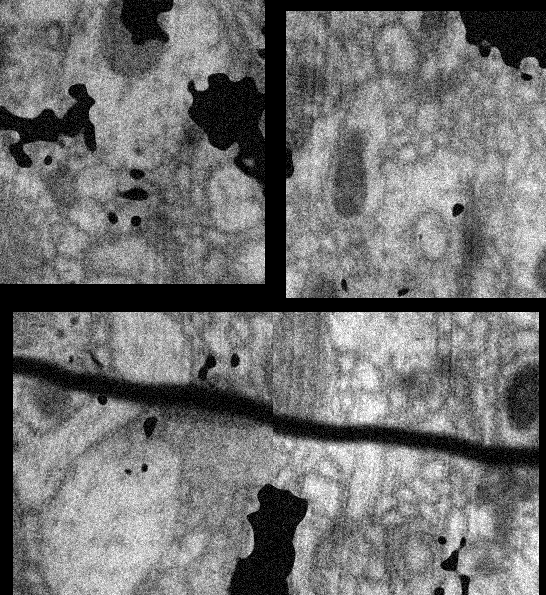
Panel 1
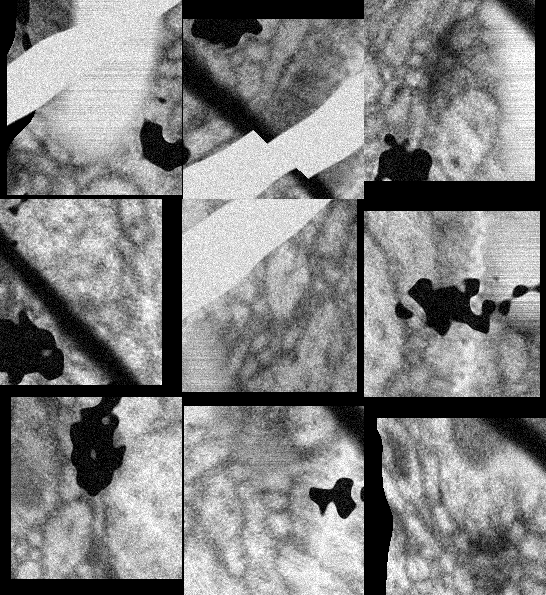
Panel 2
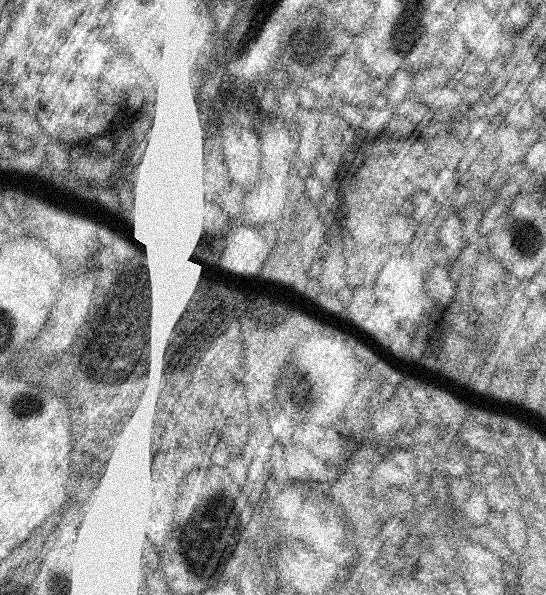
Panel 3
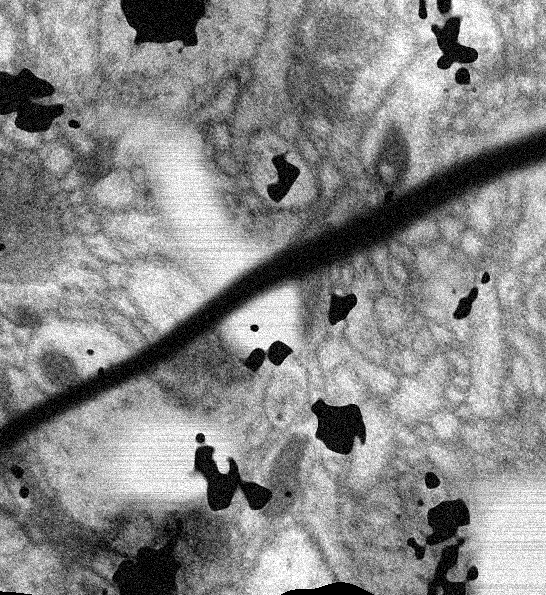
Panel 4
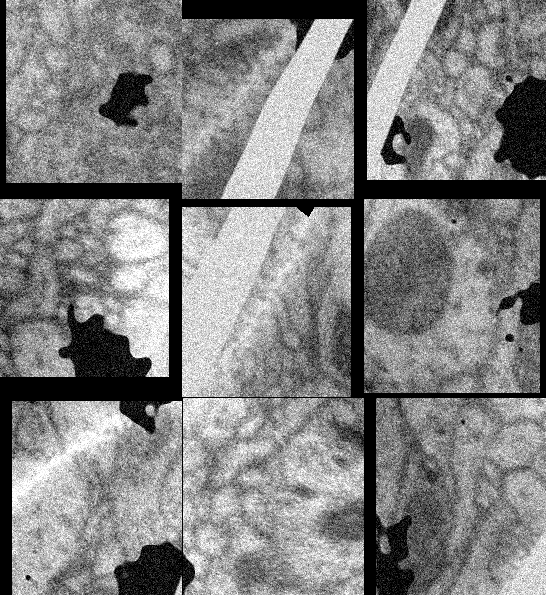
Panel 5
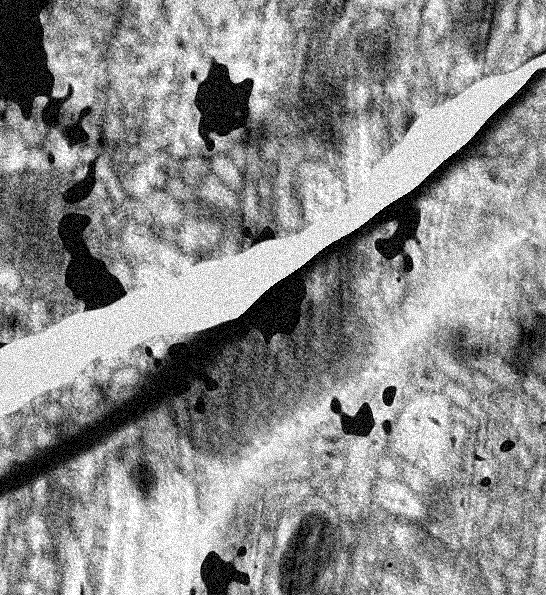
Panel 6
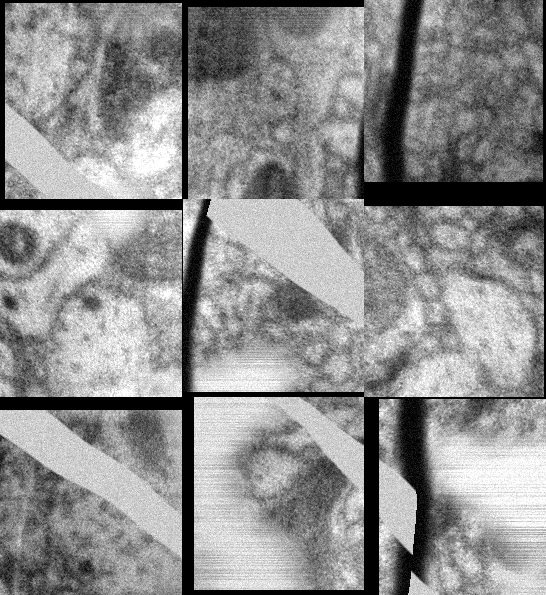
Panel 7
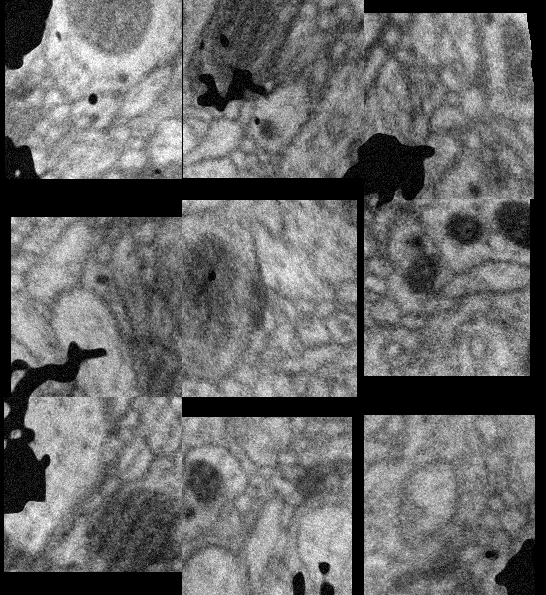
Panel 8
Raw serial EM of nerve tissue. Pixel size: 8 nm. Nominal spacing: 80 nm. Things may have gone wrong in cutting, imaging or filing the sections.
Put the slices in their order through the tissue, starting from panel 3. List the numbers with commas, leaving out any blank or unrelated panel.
3, 6, 7, 1, 4, 5, 8, 2

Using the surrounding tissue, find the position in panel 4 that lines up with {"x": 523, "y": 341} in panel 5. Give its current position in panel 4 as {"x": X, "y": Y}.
{"x": 286, "y": 40}

